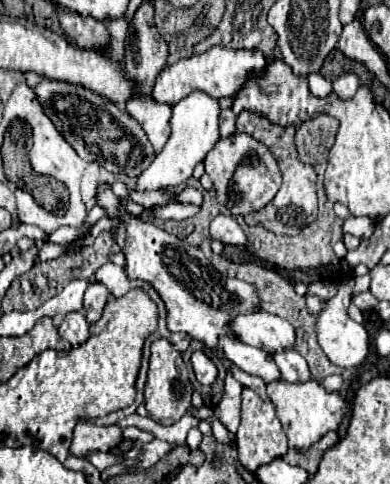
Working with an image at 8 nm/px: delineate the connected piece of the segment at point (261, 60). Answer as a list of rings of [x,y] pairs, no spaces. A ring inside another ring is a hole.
[[[211,47],[205,53],[185,57],[173,65],[167,65],[157,75],[149,97],[157,103],[167,103],[167,105],[175,105],[179,99],[183,99],[193,91],[203,91],[215,99],[233,97],[241,89],[241,83],[245,83],[249,71],[261,71],[269,59],[273,59],[273,55],[265,57],[259,51],[229,51],[225,47]]]

